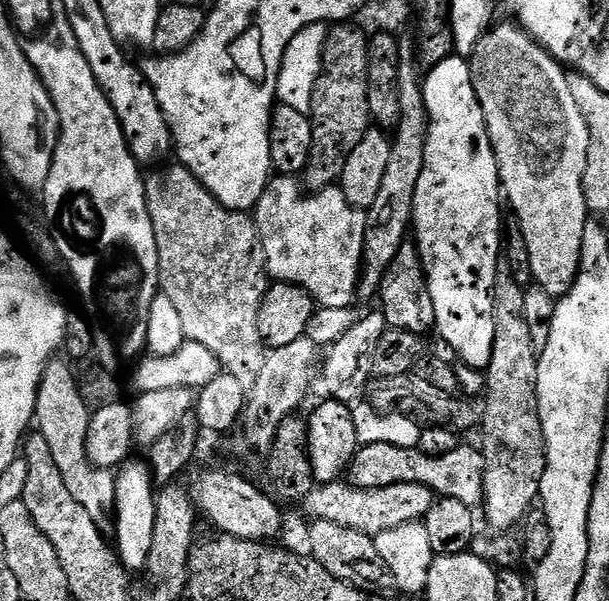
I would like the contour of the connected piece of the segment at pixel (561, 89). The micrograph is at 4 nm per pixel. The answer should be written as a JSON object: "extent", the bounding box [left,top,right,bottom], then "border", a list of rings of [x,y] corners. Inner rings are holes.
{"extent":[469,22,591,298],"border":[[[513,22],[499,24],[490,27],[485,37],[473,48],[469,69],[493,143],[504,199],[508,207],[509,204],[513,207],[510,208],[512,215],[517,217],[527,242],[527,254],[531,254],[533,279],[551,297],[560,298],[573,288],[581,265],[583,230],[591,220],[585,201],[585,171],[591,138],[587,122],[571,94],[566,69],[524,28]]]}

